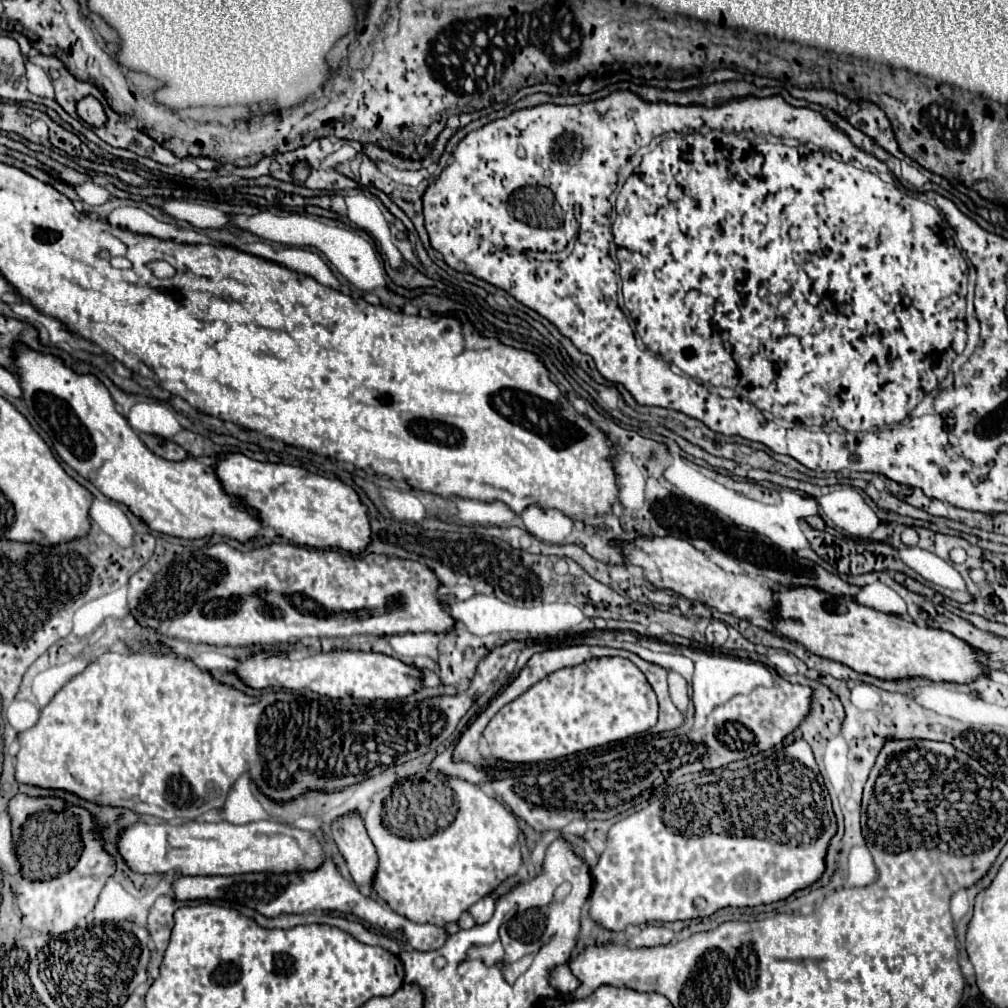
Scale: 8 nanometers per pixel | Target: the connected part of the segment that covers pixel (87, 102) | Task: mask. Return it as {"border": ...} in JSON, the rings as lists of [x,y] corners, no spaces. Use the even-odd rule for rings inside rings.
{"border":[[[84,97],[78,103],[78,115],[80,115],[80,119],[84,119],[92,127],[102,127],[108,119],[106,113],[104,113],[104,107],[94,97]]]}

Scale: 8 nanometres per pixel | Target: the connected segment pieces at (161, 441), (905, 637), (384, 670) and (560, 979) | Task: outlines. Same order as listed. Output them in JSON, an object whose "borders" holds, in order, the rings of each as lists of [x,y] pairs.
{"borders":[[[[142,433],[140,439],[144,441],[144,445],[146,445],[152,453],[156,453],[156,455],[168,459],[168,461],[182,461],[182,459],[188,457],[188,453],[186,453],[180,445],[176,445],[172,439],[164,439],[164,437],[148,435],[148,433]]],[[[790,589],[786,593],[774,593],[774,597],[780,603],[778,619],[776,619],[778,635],[804,645],[810,653],[844,663],[858,673],[866,673],[866,675],[874,675],[878,679],[890,679],[890,681],[922,677],[922,679],[930,679],[936,683],[942,683],[942,681],[972,683],[978,677],[982,677],[988,669],[986,653],[982,653],[980,649],[974,649],[972,645],[958,639],[956,635],[942,631],[942,629],[918,627],[916,623],[904,621],[896,615],[888,615],[888,613],[880,613],[876,609],[864,607],[864,605],[856,603],[854,599],[834,597],[834,595],[828,595],[818,589]]],[[[258,653],[240,663],[236,673],[244,679],[246,685],[254,689],[264,687],[282,687],[282,689],[310,689],[318,695],[330,699],[354,697],[354,699],[406,699],[422,685],[422,671],[418,667],[406,665],[400,659],[394,659],[384,653],[314,653],[300,661],[290,661],[286,655],[278,653]]],[[[566,965],[562,967],[556,967],[552,973],[550,973],[550,985],[560,991],[560,993],[574,993],[578,987],[580,987],[580,979],[576,979]]]]}

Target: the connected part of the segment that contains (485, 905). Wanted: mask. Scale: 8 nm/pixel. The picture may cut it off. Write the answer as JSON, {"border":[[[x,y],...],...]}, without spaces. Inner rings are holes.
{"border":[[[488,895],[488,897],[482,897],[476,905],[472,905],[470,909],[468,909],[470,913],[472,913],[472,917],[474,917],[474,921],[480,925],[480,923],[486,923],[490,917],[492,917],[492,897]]]}

